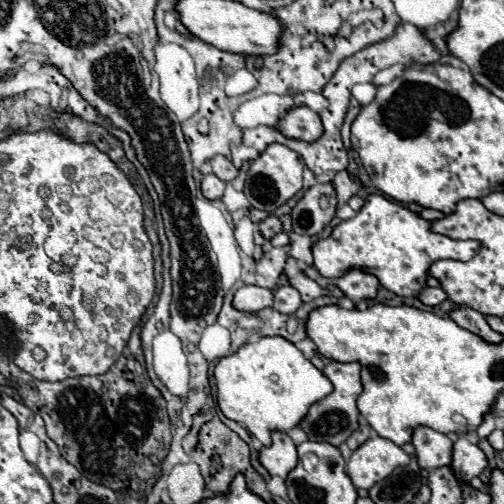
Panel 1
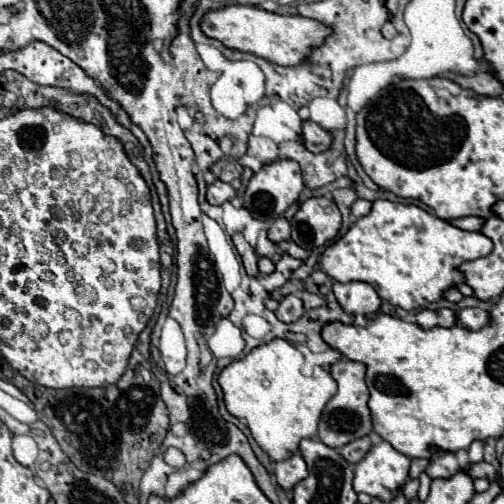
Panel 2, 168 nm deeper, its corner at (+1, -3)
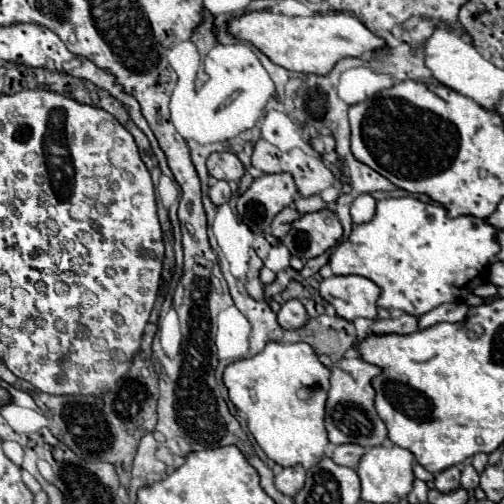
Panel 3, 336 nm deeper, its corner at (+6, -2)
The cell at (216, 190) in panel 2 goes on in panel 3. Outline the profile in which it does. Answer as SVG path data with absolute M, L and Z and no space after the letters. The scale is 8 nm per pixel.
M216 181L212 187L210 187L210 199L214 205L224 205L230 201L230 195L232 195L232 189L226 181Z

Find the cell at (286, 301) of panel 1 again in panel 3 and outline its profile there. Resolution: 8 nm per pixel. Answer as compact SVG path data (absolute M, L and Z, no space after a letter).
M290 299L282 305L278 313L278 323L282 325L282 329L300 329L308 323L308 313L298 299Z

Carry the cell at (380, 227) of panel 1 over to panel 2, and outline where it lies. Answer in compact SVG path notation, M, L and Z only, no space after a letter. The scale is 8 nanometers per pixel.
M375 200L367 216L357 218L357 222L341 238L337 238L333 244L327 246L327 250L321 254L319 264L321 264L321 270L337 282L357 280L357 282L373 284L377 286L377 292L383 300L391 302L393 306L413 310L413 308L423 308L425 304L441 300L443 290L463 282L463 274L455 272L455 268L461 266L463 262L487 256L491 250L493 250L493 242L481 232L459 230L415 204Z

